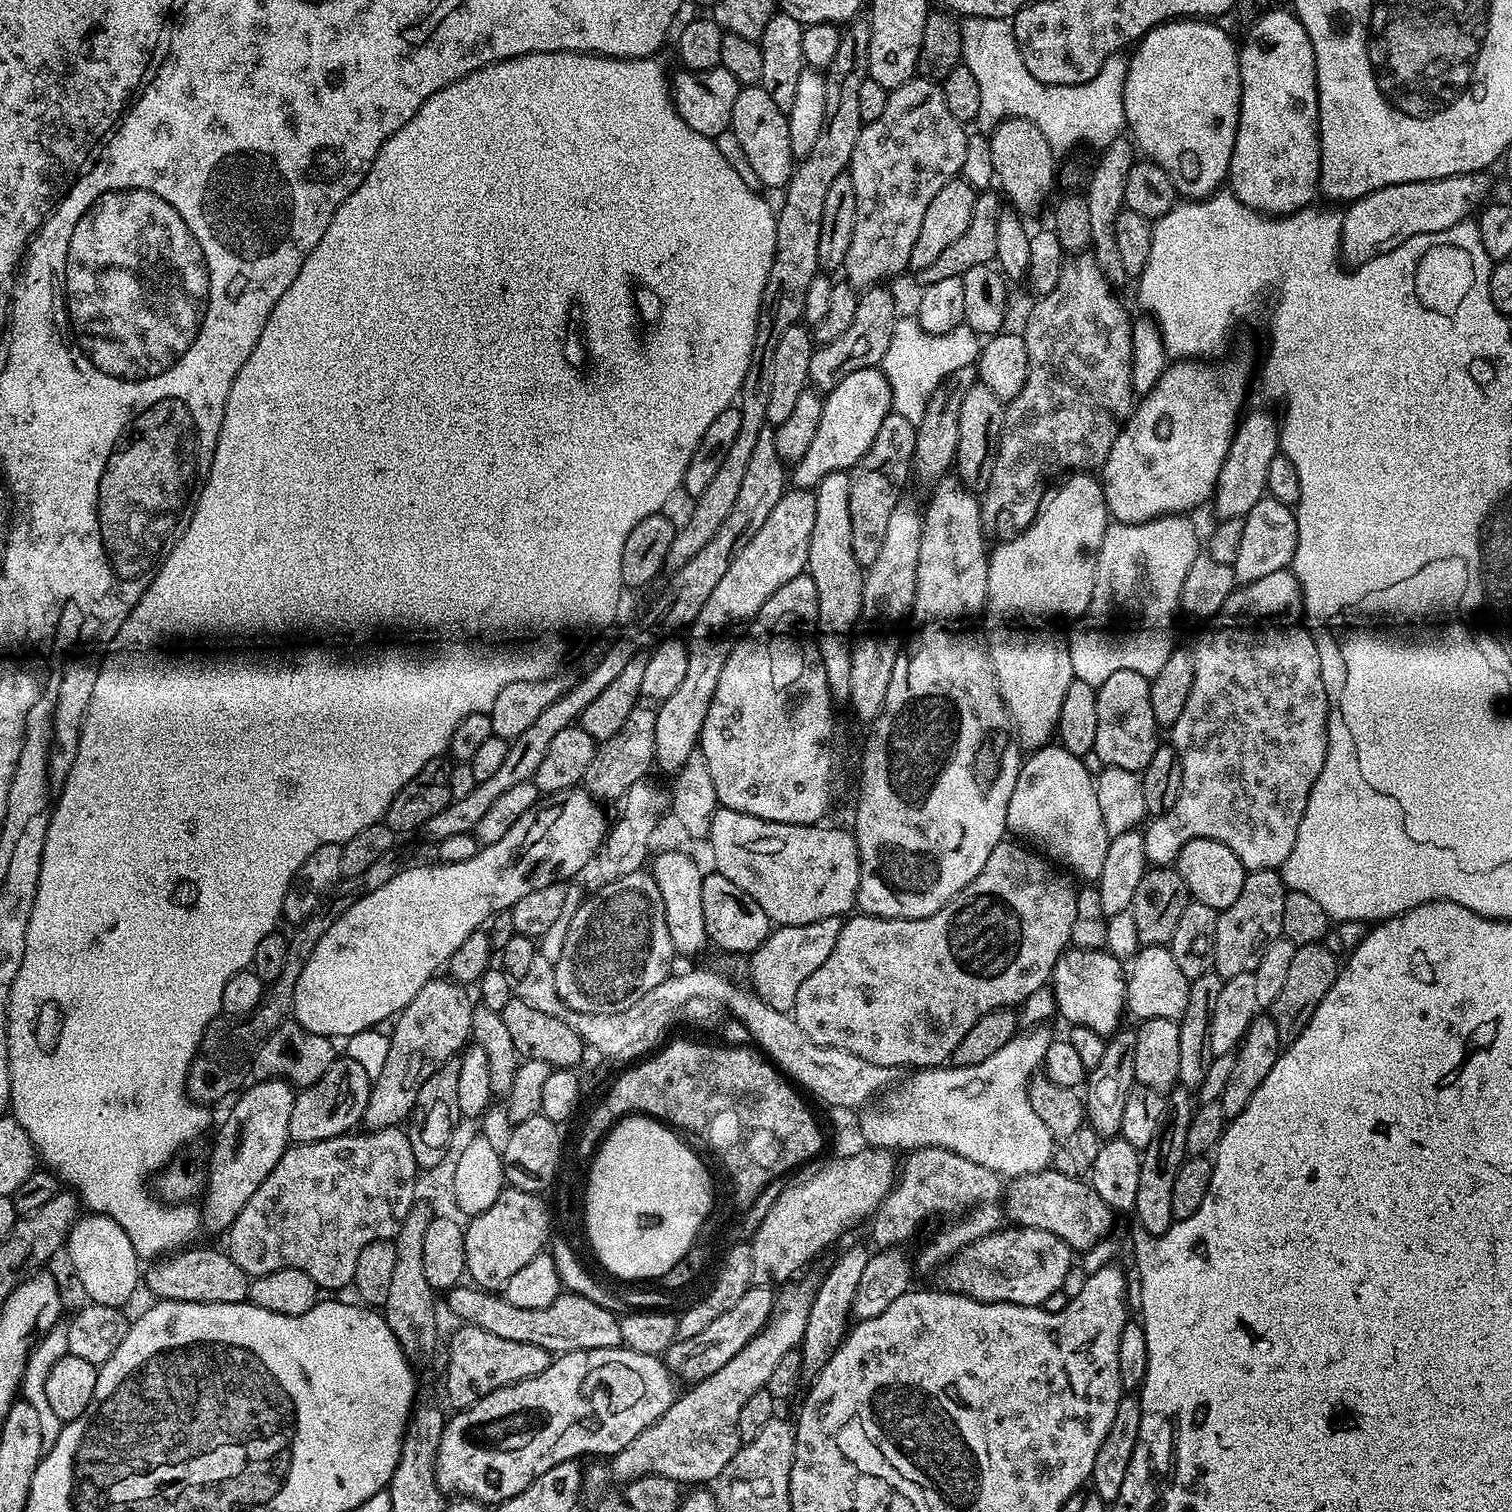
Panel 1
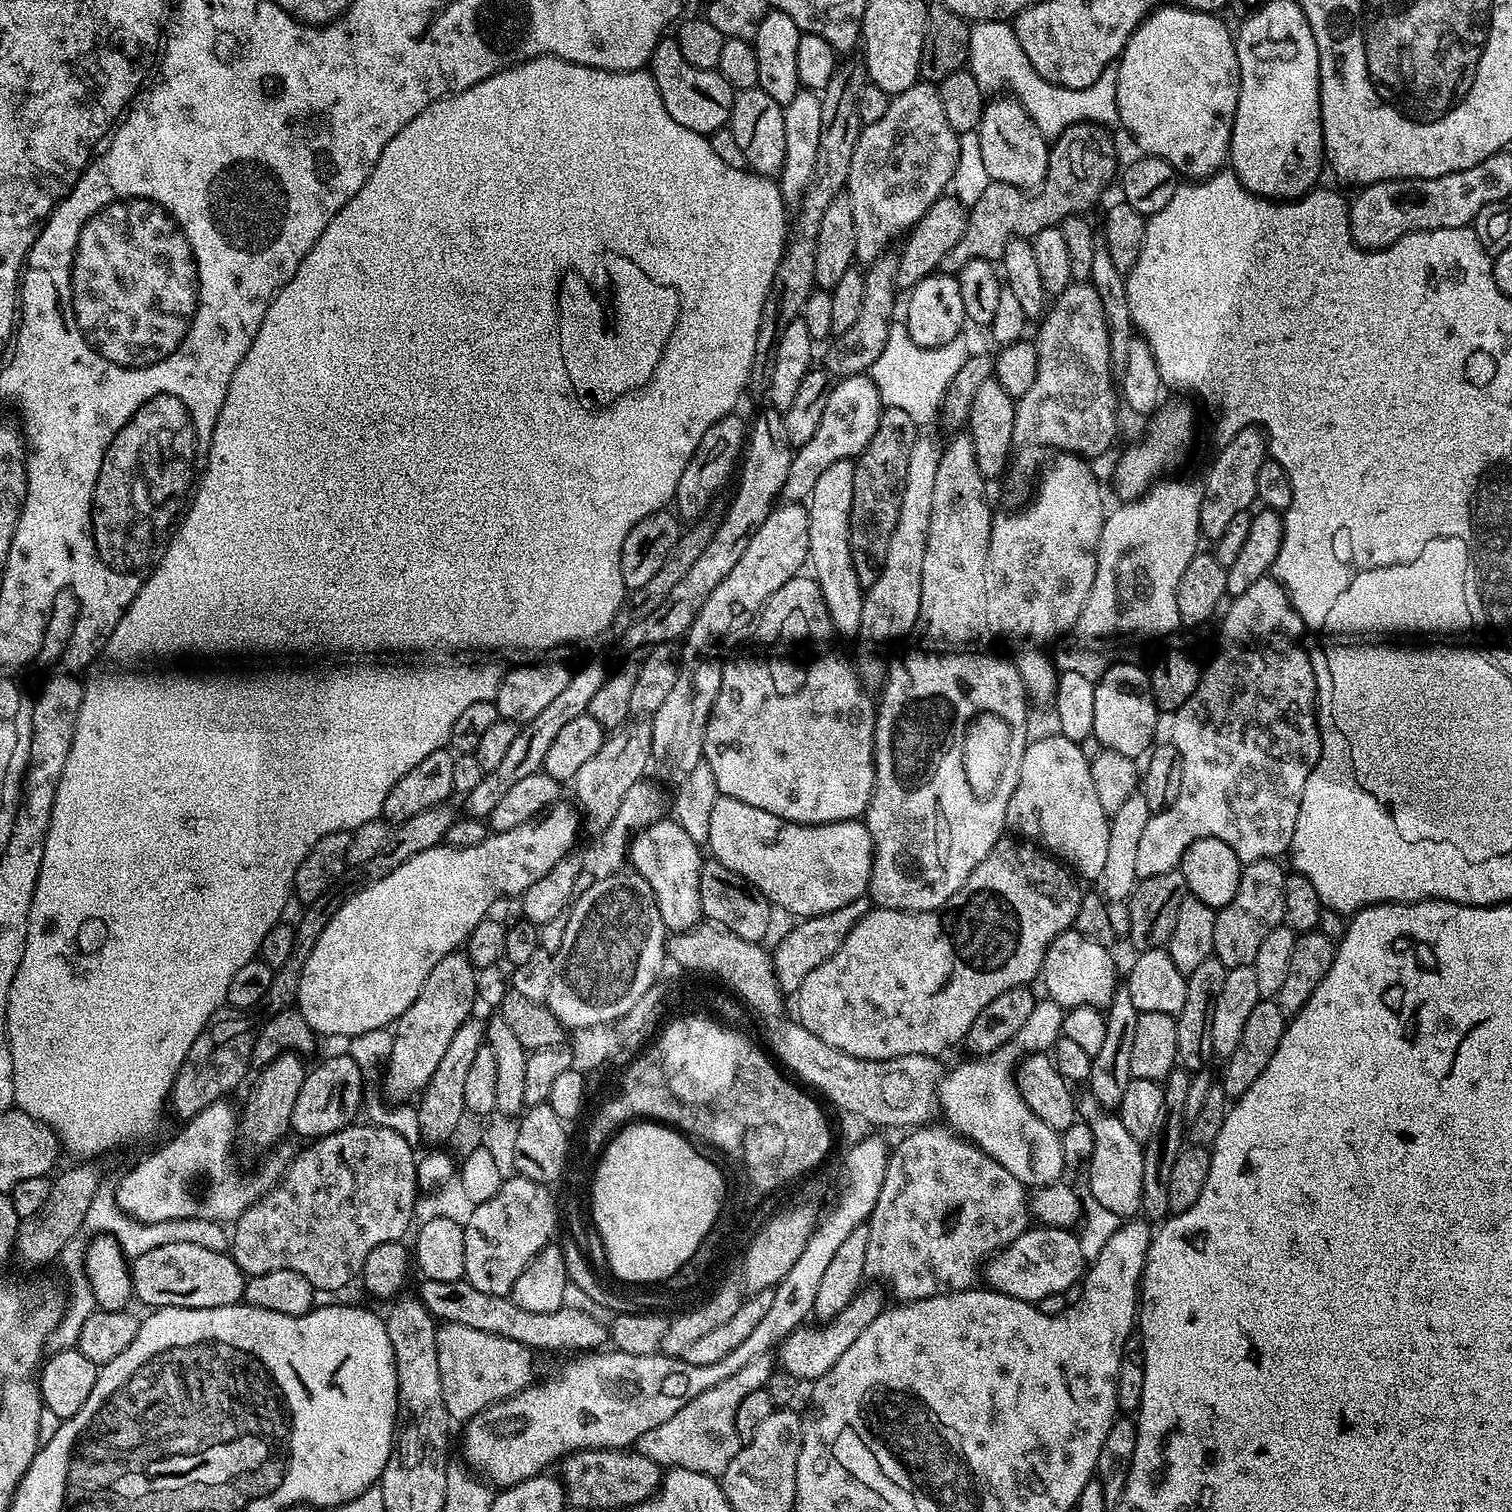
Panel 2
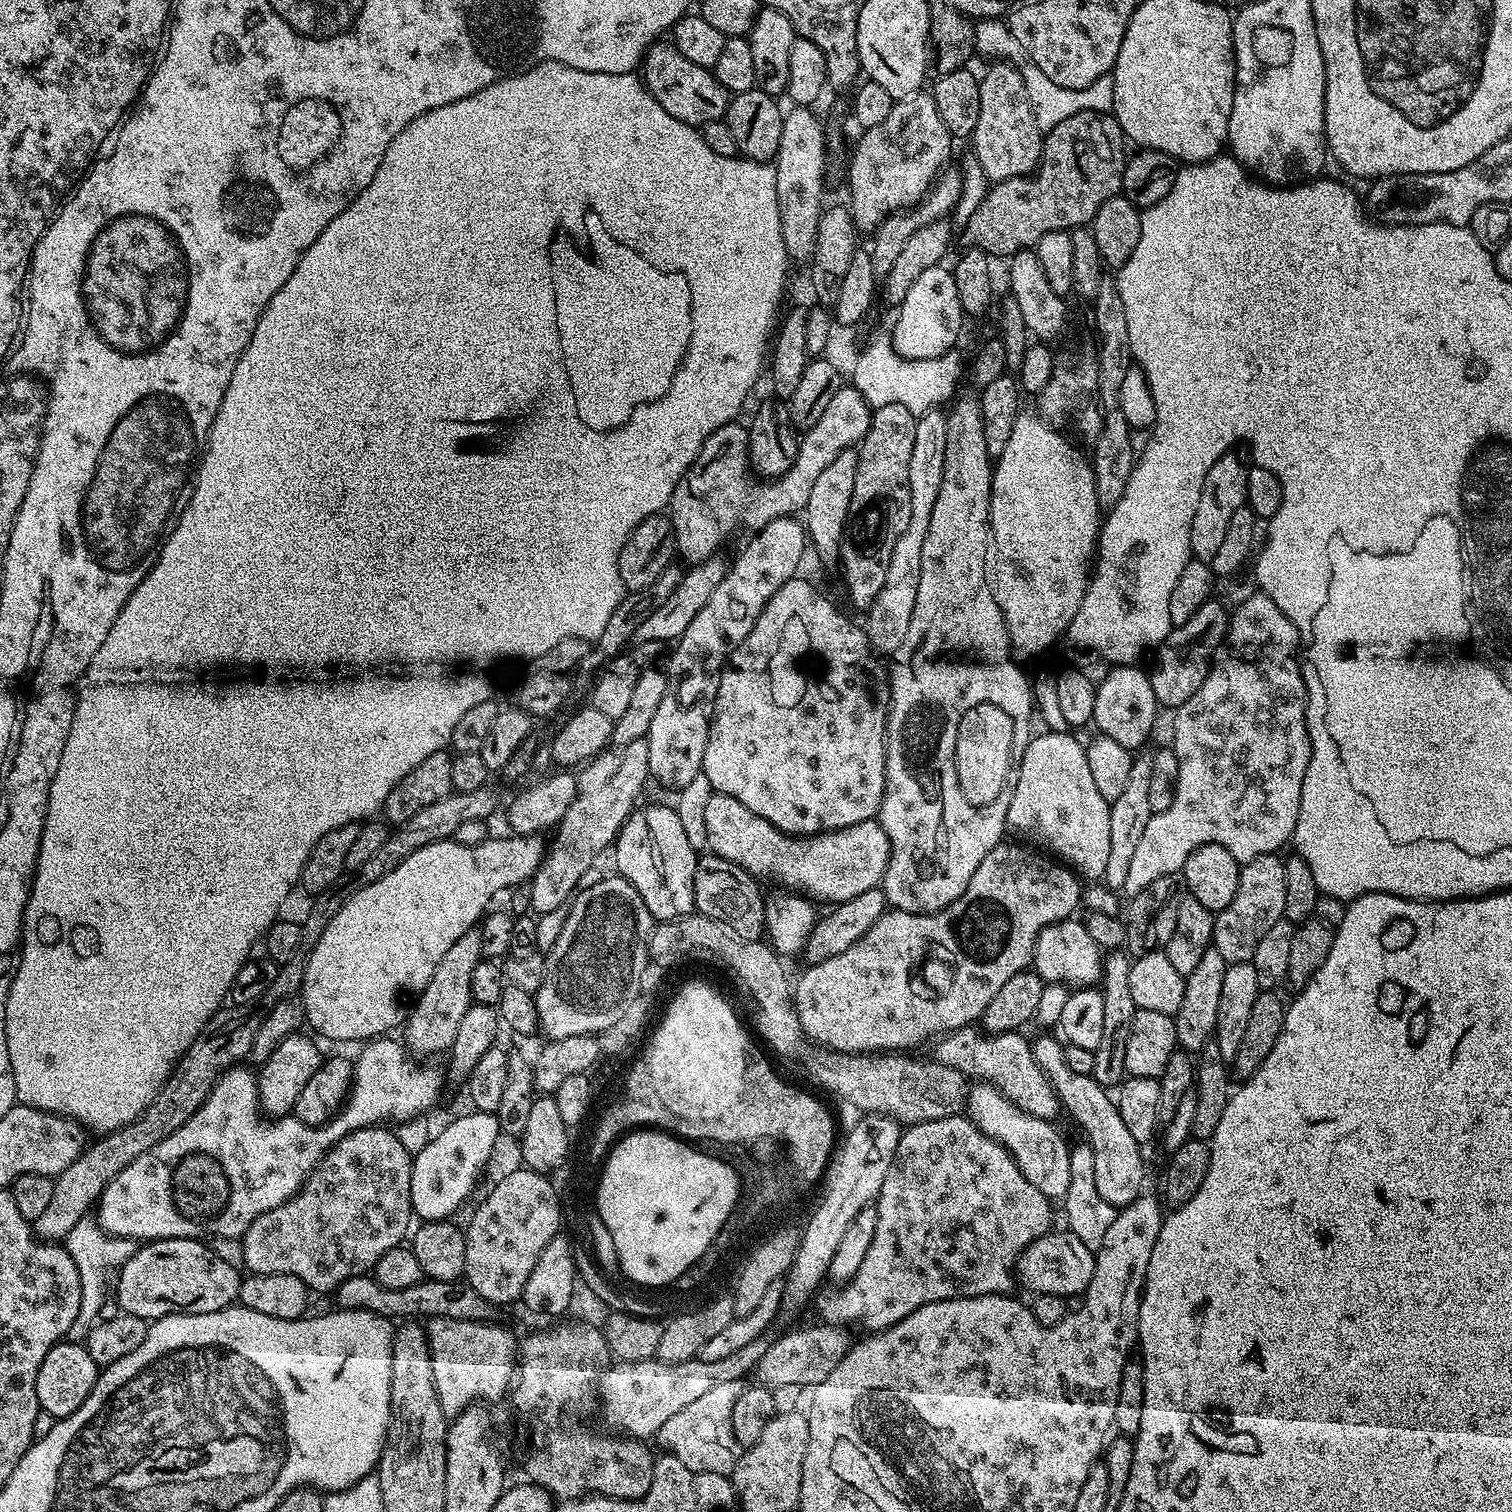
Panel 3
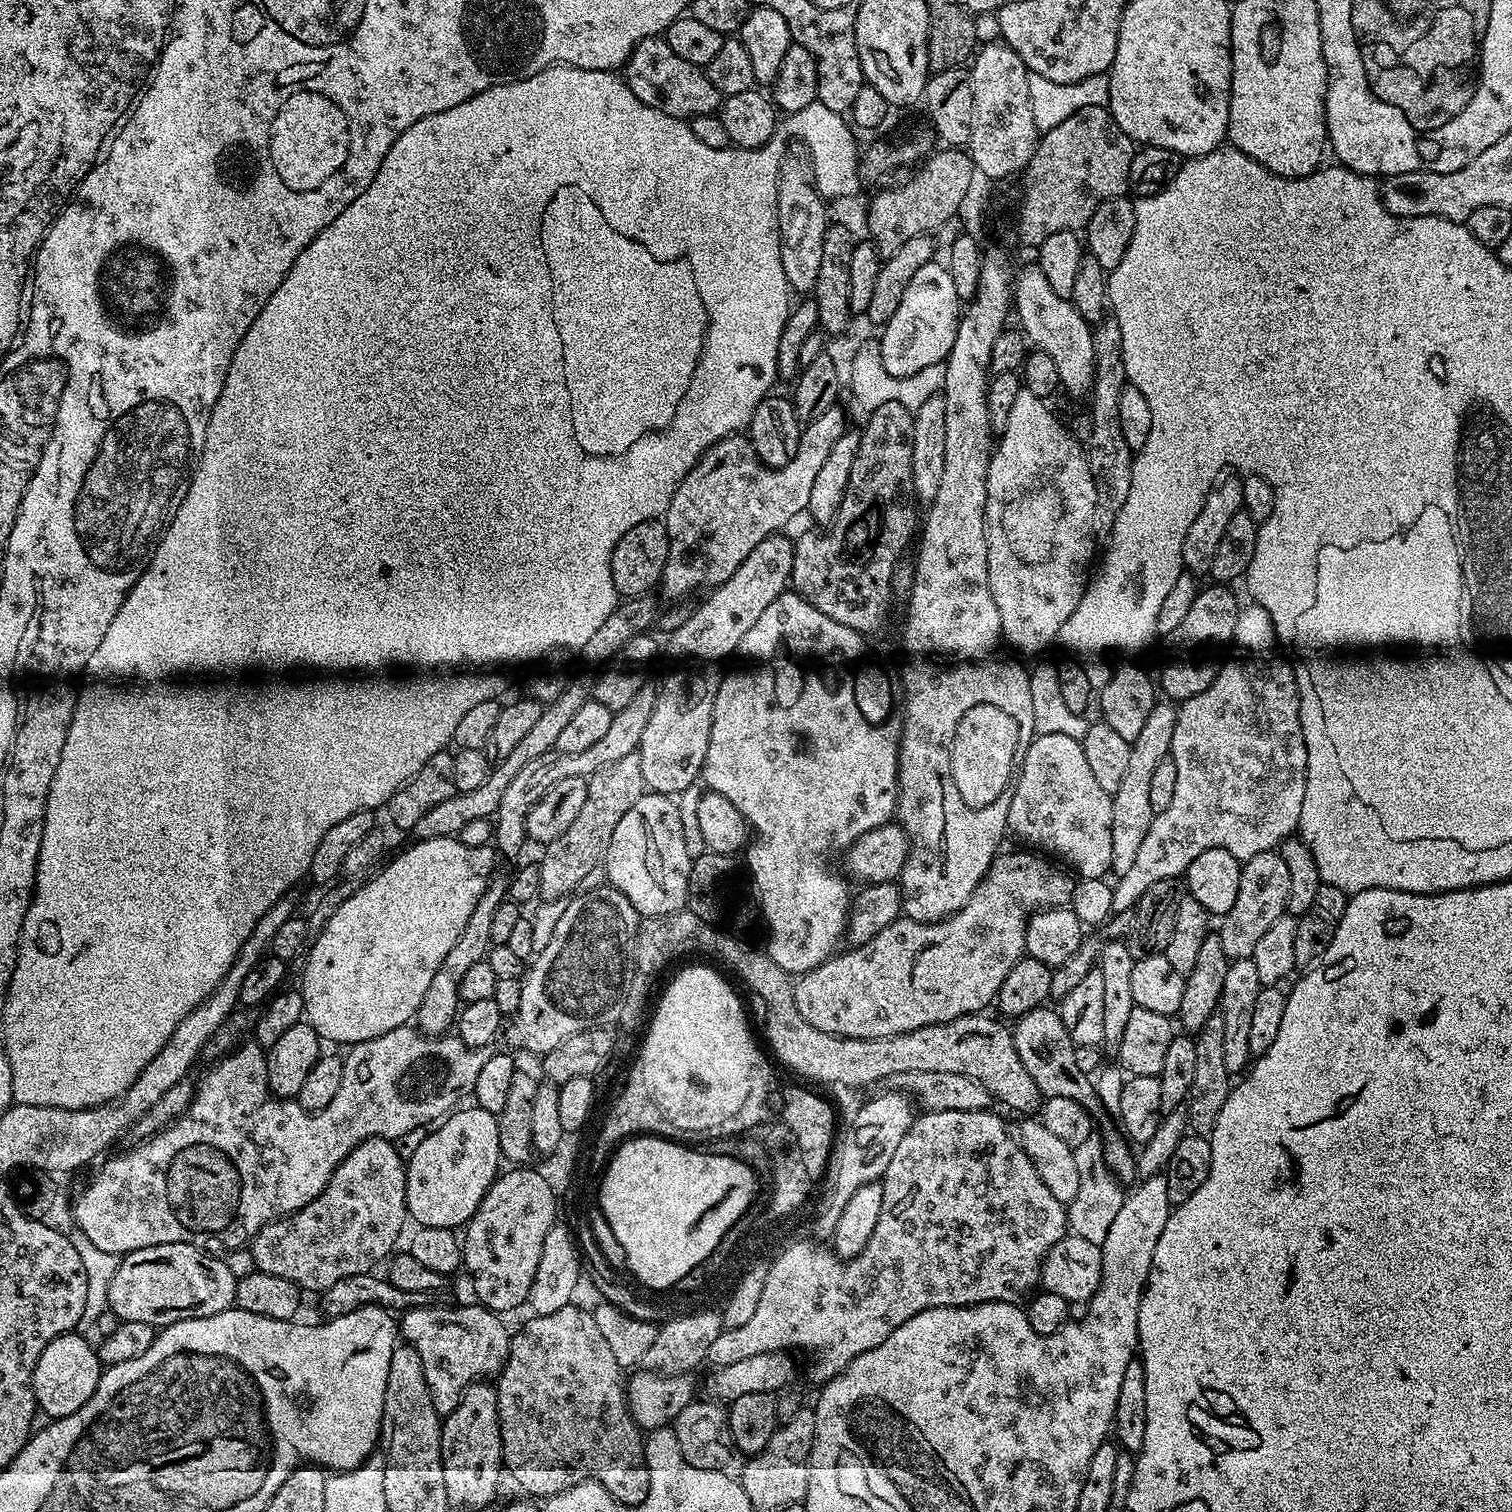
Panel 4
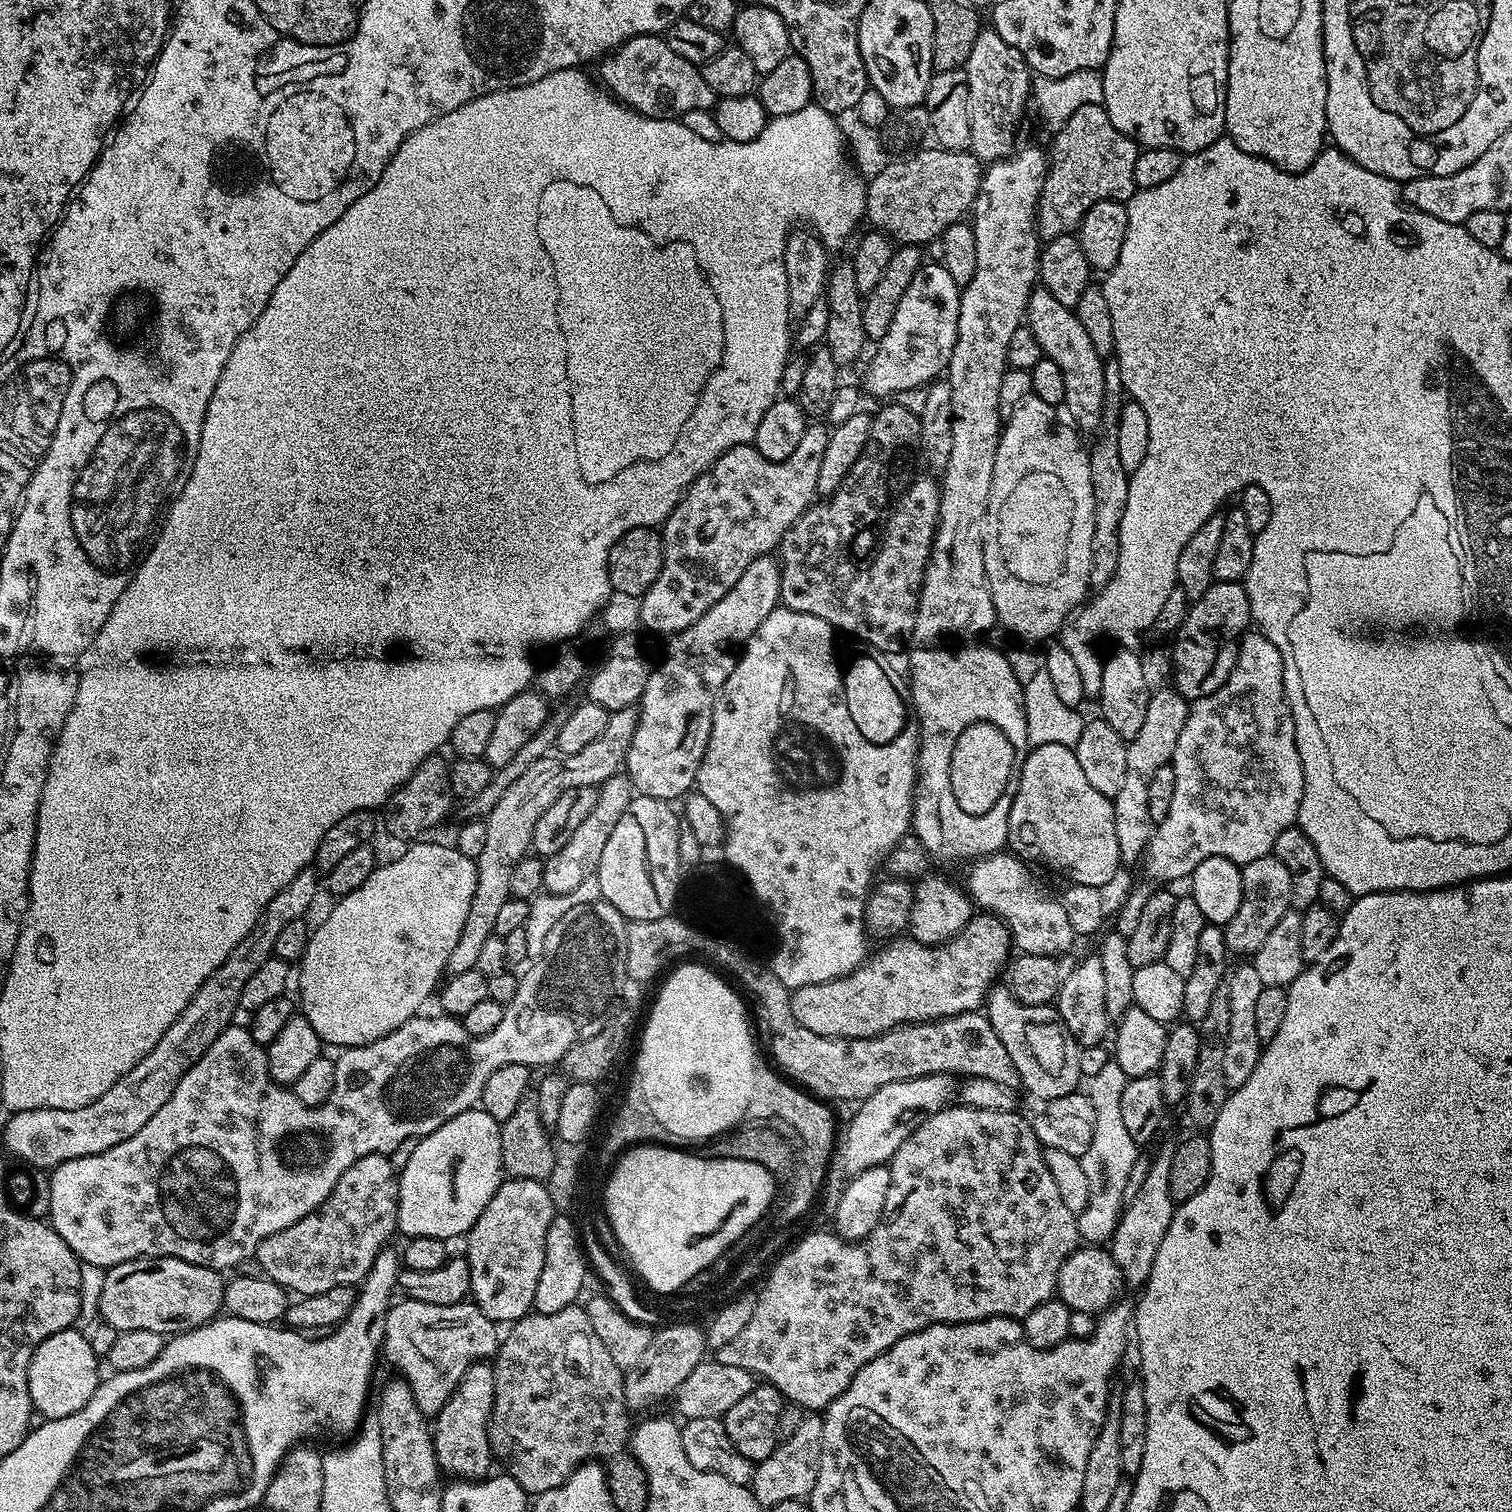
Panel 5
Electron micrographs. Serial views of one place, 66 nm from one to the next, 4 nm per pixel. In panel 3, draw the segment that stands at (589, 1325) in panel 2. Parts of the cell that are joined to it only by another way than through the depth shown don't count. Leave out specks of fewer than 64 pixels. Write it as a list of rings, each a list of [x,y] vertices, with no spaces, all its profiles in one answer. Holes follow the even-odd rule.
[[[365,1274],[346,1278],[346,1282],[338,1285],[334,1293],[335,1307],[346,1312],[373,1312],[383,1316],[389,1322],[404,1322],[409,1318],[462,1318],[463,1320],[478,1320],[488,1322],[493,1319],[493,1304],[478,1290],[474,1290],[466,1282],[460,1280],[430,1280],[422,1279],[414,1286],[405,1286],[402,1290],[386,1290],[375,1278],[375,1275]]]

